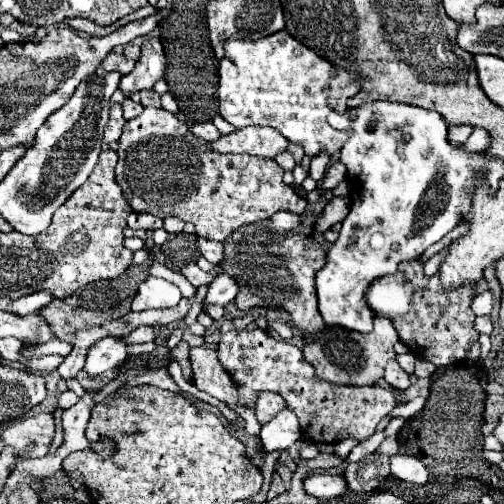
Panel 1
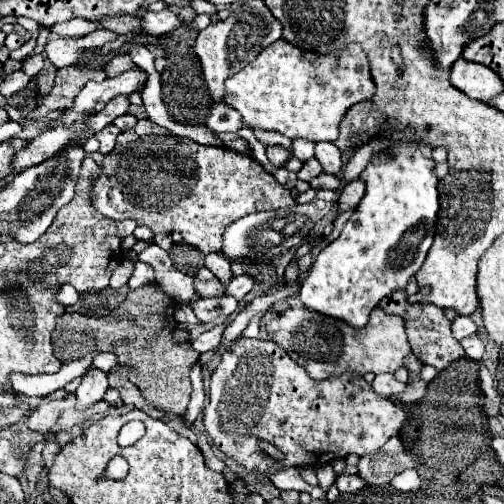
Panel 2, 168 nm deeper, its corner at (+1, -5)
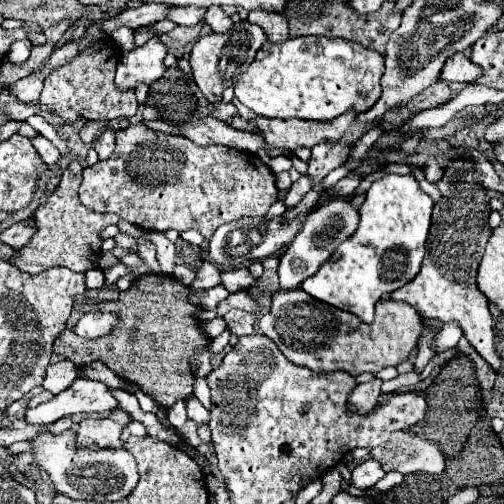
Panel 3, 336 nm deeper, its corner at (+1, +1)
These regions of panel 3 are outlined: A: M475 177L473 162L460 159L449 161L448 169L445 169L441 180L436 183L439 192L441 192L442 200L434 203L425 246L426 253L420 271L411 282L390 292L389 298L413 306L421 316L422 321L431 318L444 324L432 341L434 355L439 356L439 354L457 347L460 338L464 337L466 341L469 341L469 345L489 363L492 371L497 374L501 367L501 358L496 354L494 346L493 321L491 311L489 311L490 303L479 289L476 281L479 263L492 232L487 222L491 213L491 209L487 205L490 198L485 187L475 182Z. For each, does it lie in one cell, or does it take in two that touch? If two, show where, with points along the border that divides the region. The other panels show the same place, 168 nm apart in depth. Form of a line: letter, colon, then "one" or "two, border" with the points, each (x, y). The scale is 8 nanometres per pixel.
A: two, border (444, 325), (447, 322), (454, 322), (460, 328), (463, 336)

